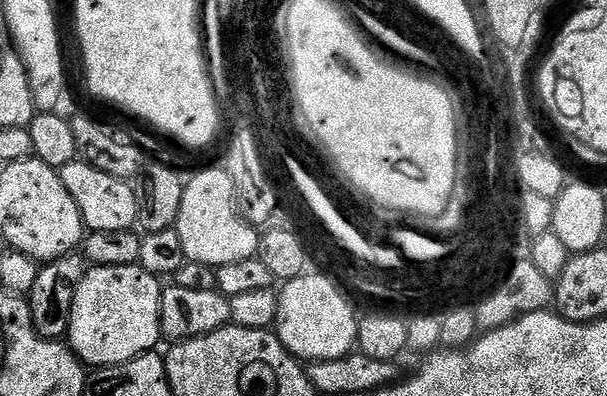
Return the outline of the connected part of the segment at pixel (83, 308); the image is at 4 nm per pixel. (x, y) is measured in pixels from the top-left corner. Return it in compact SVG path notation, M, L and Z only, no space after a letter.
M138 264L129 266L91 266L86 269L81 282L75 287L71 317L67 326L66 343L75 357L88 369L98 370L117 366L121 362L129 362L146 352L154 352L161 344L159 318L161 298L164 285L160 277L149 274Z

